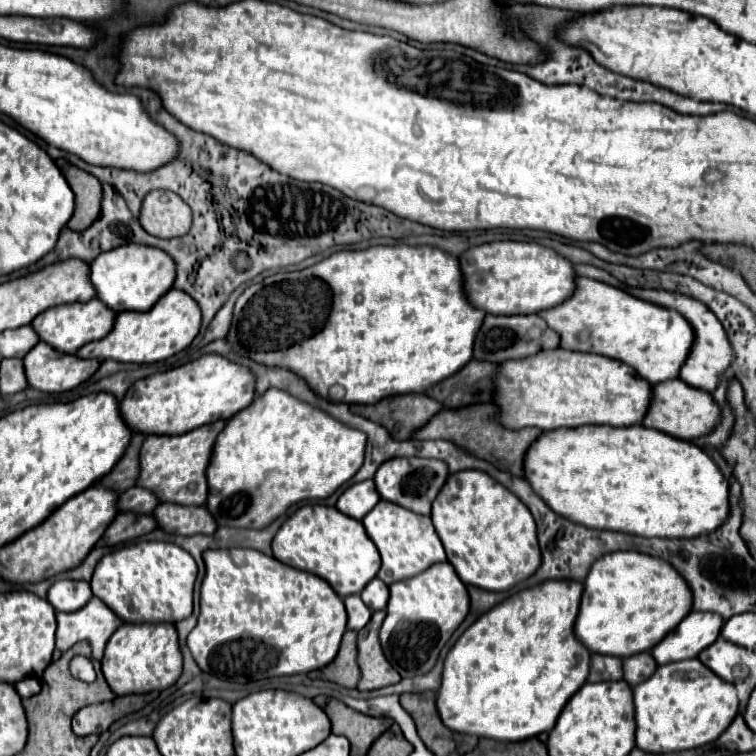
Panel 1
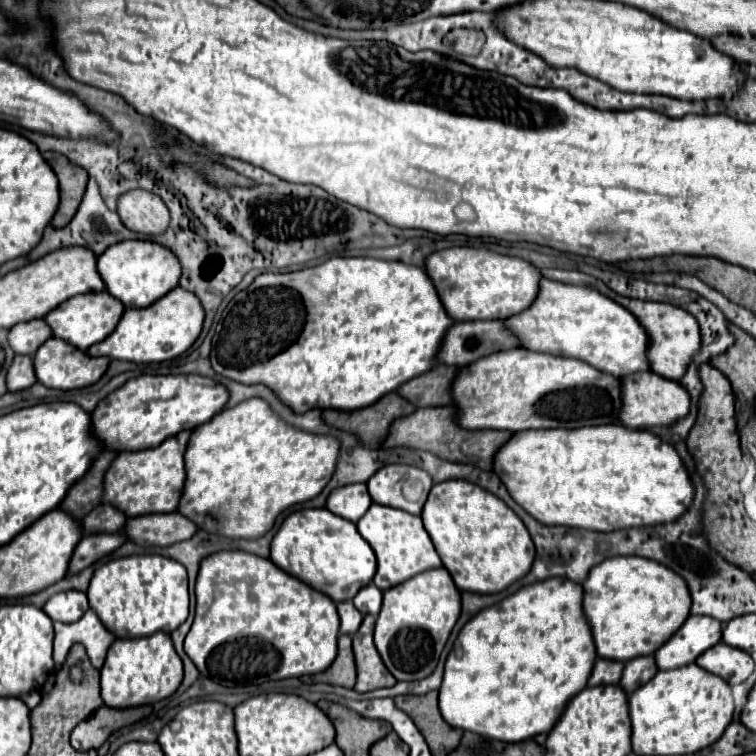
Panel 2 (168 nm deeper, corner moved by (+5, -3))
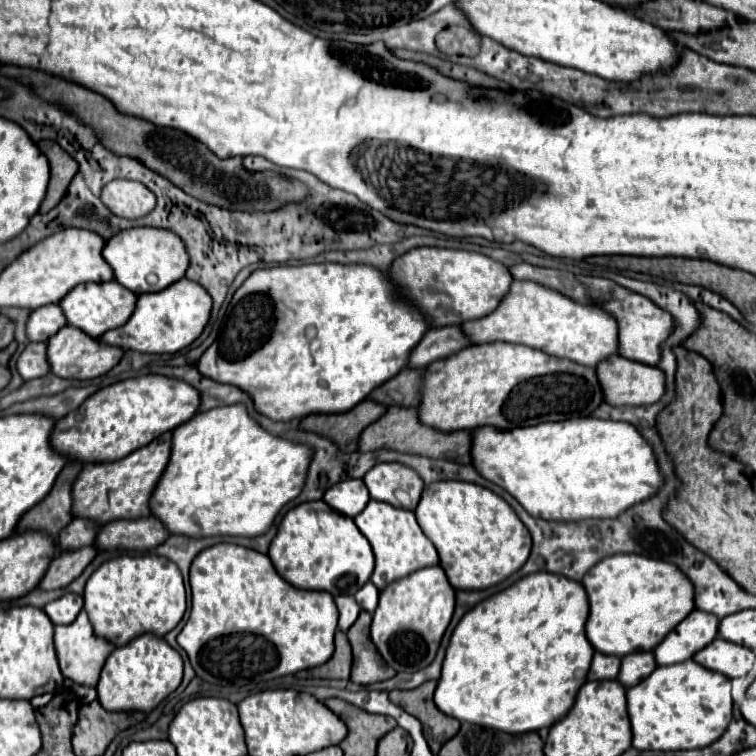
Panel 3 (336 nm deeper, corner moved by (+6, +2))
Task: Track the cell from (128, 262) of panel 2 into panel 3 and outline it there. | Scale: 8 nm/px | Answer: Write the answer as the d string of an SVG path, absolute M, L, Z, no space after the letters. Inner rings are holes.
M137 227L137 229L117 233L105 243L103 257L111 265L115 273L115 281L119 281L135 295L163 291L171 283L185 277L185 271L189 267L183 241L175 233L165 229L155 229L155 227Z

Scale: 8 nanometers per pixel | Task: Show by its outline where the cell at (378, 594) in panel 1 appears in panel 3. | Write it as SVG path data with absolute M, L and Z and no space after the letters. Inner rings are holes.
M369 581L369 583L365 583L365 585L355 593L355 599L357 599L357 603L361 605L361 609L365 609L365 611L373 613L373 611L375 611L375 607L377 607L379 589Z

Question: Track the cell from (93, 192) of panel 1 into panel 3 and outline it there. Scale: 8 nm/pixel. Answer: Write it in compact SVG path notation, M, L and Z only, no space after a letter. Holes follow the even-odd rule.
M39 141L37 145L45 153L45 157L49 159L49 165L51 165L51 179L49 179L47 197L39 209L39 213L49 213L49 209L57 207L61 203L61 197L65 197L69 183L73 181L73 177L79 171L79 165L55 141Z

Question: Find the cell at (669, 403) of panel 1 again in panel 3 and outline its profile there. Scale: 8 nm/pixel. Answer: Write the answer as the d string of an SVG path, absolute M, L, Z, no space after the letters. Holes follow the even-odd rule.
M615 355L615 357L601 361L597 365L597 377L601 381L605 401L613 407L623 407L623 405L643 407L643 405L657 403L665 395L665 373L659 367L629 361L621 355Z

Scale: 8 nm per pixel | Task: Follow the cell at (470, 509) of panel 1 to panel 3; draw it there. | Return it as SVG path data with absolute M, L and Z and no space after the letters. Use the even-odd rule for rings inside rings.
M437 481L425 487L415 517L439 553L439 565L455 589L487 589L519 571L531 553L531 535L517 513L493 491L465 481Z

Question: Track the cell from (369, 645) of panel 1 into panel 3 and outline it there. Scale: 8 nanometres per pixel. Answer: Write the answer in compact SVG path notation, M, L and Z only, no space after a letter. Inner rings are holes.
M361 611L361 617L355 621L353 629L347 631L347 637L353 647L353 669L351 669L351 681L359 685L371 685L377 681L391 679L395 675L389 665L385 665L383 657L375 649L371 635L371 613Z

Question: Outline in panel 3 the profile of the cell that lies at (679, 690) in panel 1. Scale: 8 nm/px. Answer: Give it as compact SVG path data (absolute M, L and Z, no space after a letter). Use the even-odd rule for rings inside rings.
M693 659L657 667L645 681L627 689L627 711L635 749L699 749L717 741L733 719L731 679L697 665Z

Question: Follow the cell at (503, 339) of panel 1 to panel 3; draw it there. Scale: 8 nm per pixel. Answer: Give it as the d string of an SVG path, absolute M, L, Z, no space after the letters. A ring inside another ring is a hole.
M447 325L447 327L431 327L421 343L413 349L409 357L409 367L427 367L433 361L447 359L461 349L471 347L471 337L459 327L459 325Z

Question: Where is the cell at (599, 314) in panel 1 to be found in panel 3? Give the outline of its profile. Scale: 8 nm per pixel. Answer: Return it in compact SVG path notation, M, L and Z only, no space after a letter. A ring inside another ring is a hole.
M513 281L511 291L501 305L477 321L461 325L475 343L507 341L521 343L553 357L571 359L581 365L597 367L603 359L619 355L619 325L617 319L595 303L579 303L571 297L533 281Z

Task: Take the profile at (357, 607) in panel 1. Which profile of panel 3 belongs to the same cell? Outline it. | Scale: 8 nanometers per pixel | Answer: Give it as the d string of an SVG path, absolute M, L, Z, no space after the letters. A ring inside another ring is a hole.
M339 595L339 597L335 597L335 603L339 609L339 629L347 631L357 621L361 607L357 605L355 597L351 597L351 595Z

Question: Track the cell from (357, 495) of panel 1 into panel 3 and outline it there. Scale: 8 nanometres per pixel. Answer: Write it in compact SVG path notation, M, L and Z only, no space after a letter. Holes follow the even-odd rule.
M347 479L347 481L341 481L333 487L329 487L325 491L325 497L323 501L333 507L335 511L347 515L347 517L355 517L359 515L365 505L369 503L369 491L363 483L363 479Z

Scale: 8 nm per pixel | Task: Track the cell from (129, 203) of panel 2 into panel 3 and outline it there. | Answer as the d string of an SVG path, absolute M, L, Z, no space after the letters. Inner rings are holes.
M115 179L107 183L103 187L101 201L109 207L111 213L123 219L145 217L157 205L157 199L143 183L129 179Z

